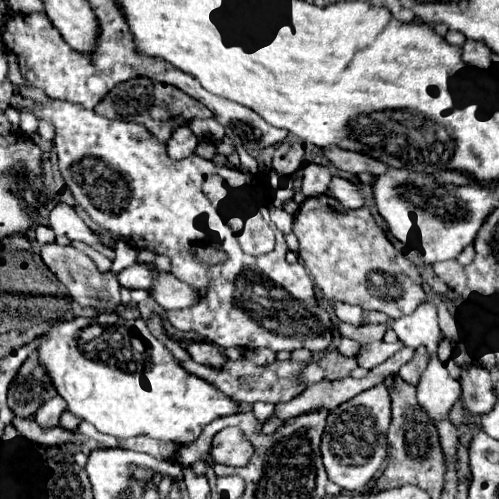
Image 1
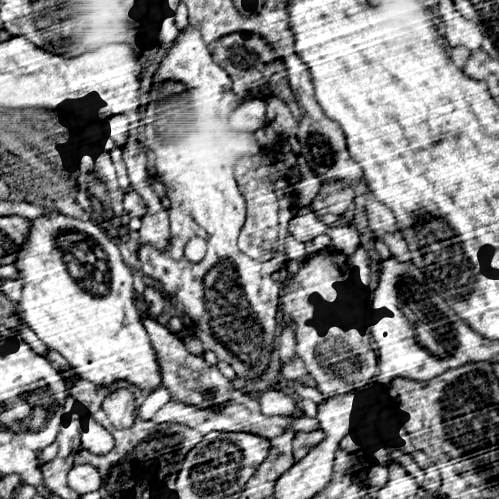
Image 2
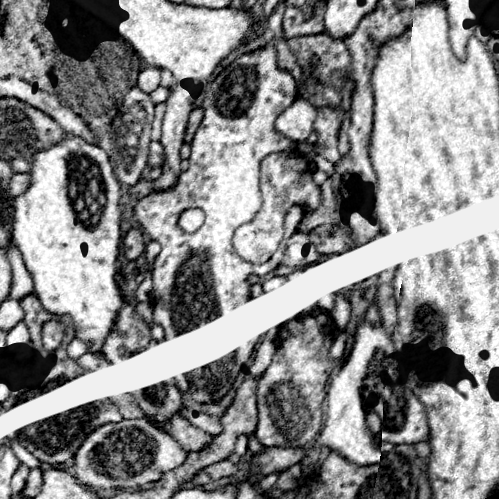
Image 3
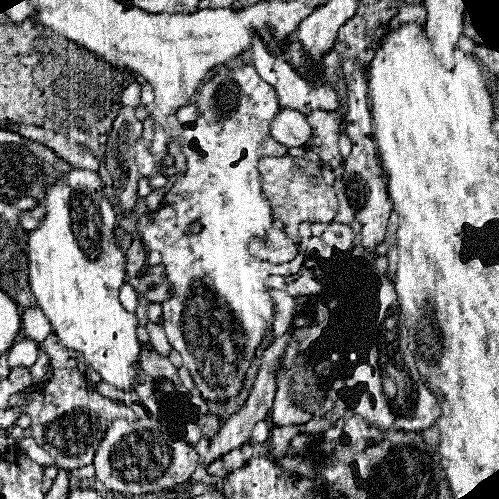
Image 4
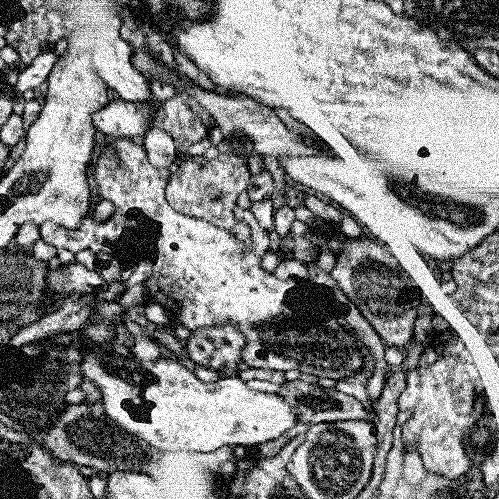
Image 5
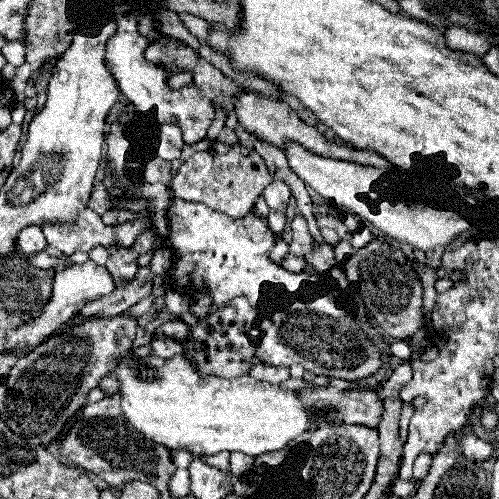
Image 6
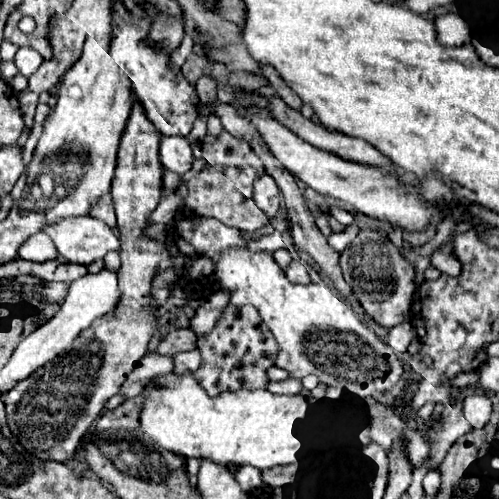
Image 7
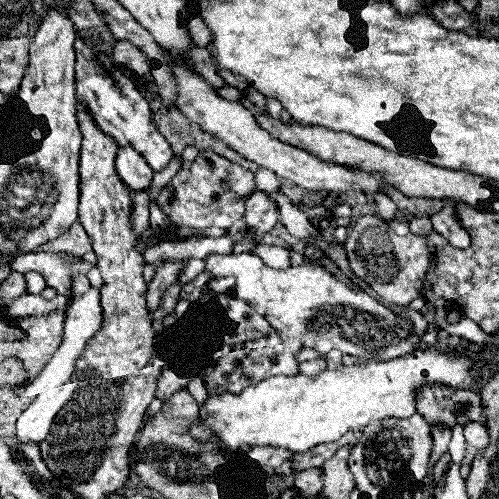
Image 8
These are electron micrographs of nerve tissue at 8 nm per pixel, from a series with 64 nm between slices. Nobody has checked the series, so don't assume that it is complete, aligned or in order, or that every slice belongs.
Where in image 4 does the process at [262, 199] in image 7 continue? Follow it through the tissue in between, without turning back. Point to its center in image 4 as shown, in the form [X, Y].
[339, 237]

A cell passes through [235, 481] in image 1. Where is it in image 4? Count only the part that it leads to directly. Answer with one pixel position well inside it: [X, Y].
[40, 372]

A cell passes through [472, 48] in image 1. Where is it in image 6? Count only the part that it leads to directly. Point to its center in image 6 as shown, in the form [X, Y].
[496, 60]

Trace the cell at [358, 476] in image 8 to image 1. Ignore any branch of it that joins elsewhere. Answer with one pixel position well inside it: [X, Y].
[355, 448]

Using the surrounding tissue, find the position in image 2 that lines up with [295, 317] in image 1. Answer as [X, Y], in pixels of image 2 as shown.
[240, 325]

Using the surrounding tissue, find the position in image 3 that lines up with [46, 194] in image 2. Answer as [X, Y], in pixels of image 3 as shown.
[81, 107]

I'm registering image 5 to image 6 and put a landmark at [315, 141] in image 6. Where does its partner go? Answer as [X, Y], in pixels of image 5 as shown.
[299, 142]

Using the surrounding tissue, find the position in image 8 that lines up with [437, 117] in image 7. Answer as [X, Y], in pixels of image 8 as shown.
[408, 92]

